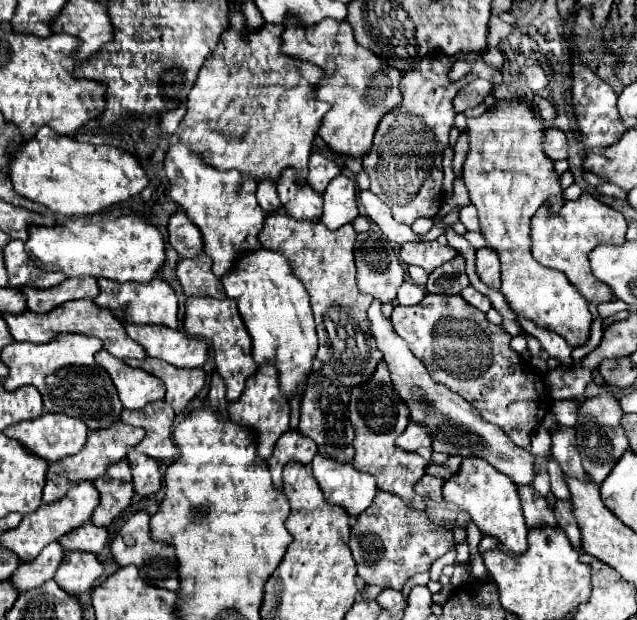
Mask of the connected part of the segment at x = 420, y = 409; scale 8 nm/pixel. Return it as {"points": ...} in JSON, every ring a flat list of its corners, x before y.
{"points":[[373,300,373,304,369,306,367,318,369,318,371,334,375,336,377,346,383,352,383,360,389,366,395,390,399,392,401,400,409,406,411,420,423,422,431,430,431,436,437,440,433,442,433,448,445,450,447,454,457,454,457,456,479,456,489,464,493,464,499,472,507,474,515,484,531,484,533,456,521,450,519,446,515,446,499,426,483,420,481,414,467,400,463,400,459,394,451,392,443,384,437,384,429,376,425,364,407,348,407,342,397,336,391,320,381,312,381,304,377,300]]}

